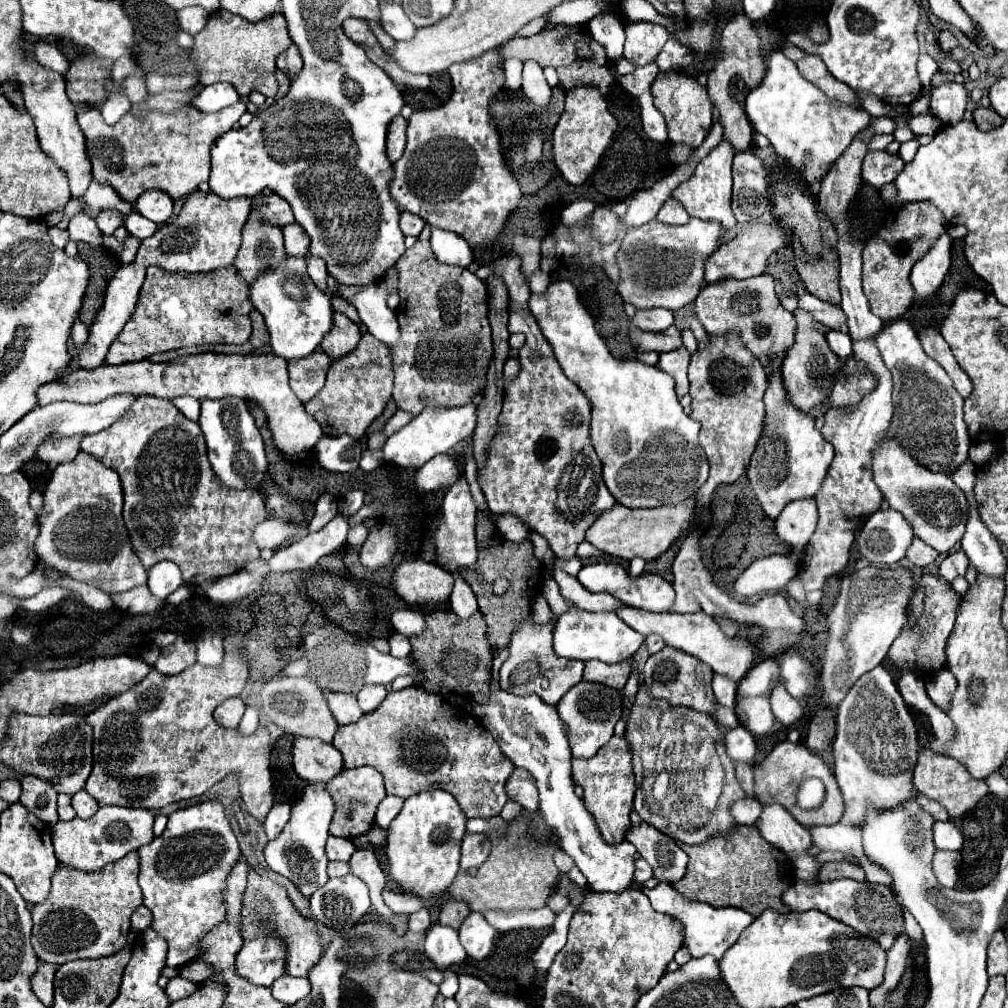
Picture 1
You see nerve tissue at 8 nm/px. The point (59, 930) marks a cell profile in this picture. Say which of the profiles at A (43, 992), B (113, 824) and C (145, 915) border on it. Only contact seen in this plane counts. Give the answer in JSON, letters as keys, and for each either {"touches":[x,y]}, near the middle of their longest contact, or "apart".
{"A":{"touches":[49,963]},"B":{"touches":[96,870]},"C":{"touches":[131,916]}}

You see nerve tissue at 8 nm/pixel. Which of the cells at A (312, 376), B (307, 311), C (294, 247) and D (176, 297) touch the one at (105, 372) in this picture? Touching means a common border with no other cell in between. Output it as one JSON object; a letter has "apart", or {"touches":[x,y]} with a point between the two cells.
{"A":{"touches":[290,385]},"B":{"touches":[280,356]},"C":"apart","D":{"touches":[125,362]}}

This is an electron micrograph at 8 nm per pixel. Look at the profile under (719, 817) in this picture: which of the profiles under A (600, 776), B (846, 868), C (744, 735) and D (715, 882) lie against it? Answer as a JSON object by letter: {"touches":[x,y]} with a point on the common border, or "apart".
{"A":{"touches":[632,769]},"B":"apart","C":{"touches":[727,751]},"D":{"touches":[718,834]}}

